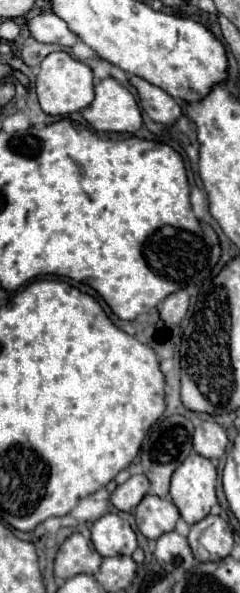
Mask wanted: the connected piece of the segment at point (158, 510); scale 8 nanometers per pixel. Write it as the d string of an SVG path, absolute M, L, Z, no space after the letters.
M145 495L137 505L137 529L147 539L157 539L159 535L173 531L179 519L179 511L171 499L161 499L157 495Z

